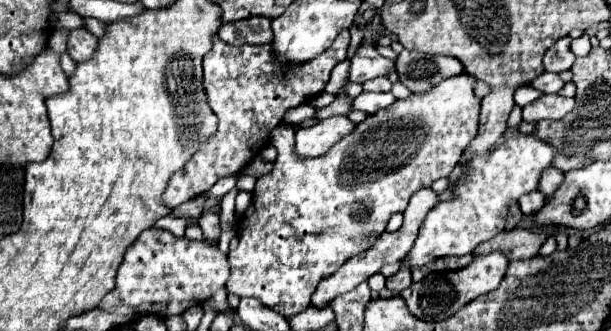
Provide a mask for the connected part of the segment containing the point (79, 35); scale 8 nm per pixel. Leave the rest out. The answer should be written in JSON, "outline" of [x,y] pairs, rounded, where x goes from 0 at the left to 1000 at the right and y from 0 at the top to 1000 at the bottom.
{"outline":[[[123,88],[113,100],[110,160],[119,184],[146,184],[146,172],[152,172],[152,148],[159,148],[159,112],[152,112],[142,88]]]}

